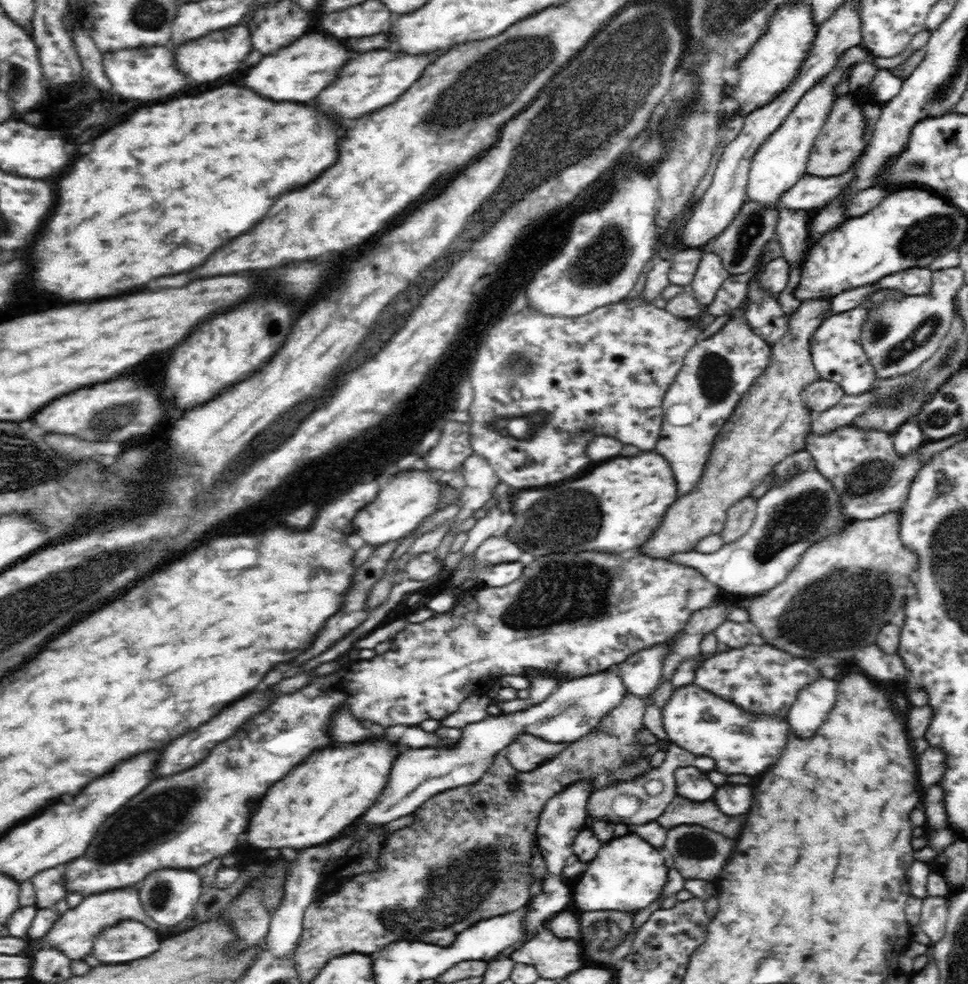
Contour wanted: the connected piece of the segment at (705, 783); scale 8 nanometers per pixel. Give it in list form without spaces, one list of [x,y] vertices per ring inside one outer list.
[[[694,766],[676,768],[674,770],[675,782],[678,784],[678,794],[696,802],[704,802],[714,796],[716,786]]]

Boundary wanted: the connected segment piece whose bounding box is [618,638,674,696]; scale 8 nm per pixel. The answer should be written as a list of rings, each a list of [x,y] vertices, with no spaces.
[[[670,638],[664,643],[639,651],[618,666],[618,675],[627,691],[646,696],[657,690],[661,678],[661,662],[666,656],[669,642],[673,640]]]

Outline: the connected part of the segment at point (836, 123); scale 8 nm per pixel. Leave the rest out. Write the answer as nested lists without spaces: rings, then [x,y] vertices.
[[[866,90],[863,96],[840,95],[834,108],[828,116],[827,124],[816,137],[815,145],[809,154],[806,175],[827,178],[833,175],[843,175],[863,152],[865,142],[864,127],[866,121],[861,111],[861,104],[866,96],[870,96]]]

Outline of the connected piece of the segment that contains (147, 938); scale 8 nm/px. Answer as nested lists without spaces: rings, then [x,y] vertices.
[[[124,920],[105,927],[95,937],[91,955],[102,963],[122,965],[156,953],[162,939],[142,922]]]

